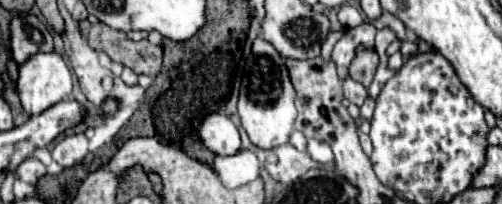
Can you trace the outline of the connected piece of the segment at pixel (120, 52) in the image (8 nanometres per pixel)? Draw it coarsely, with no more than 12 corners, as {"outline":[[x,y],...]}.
{"outline":[[103,22],[79,24],[91,48],[137,74],[157,76],[163,48],[151,46],[143,58],[143,44]]}

